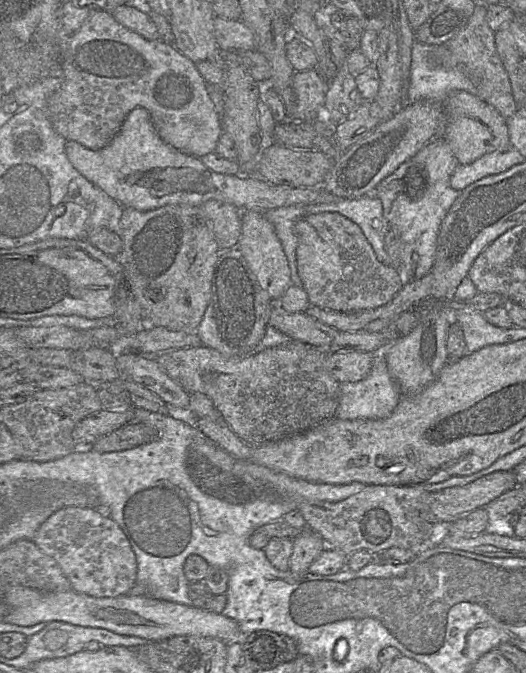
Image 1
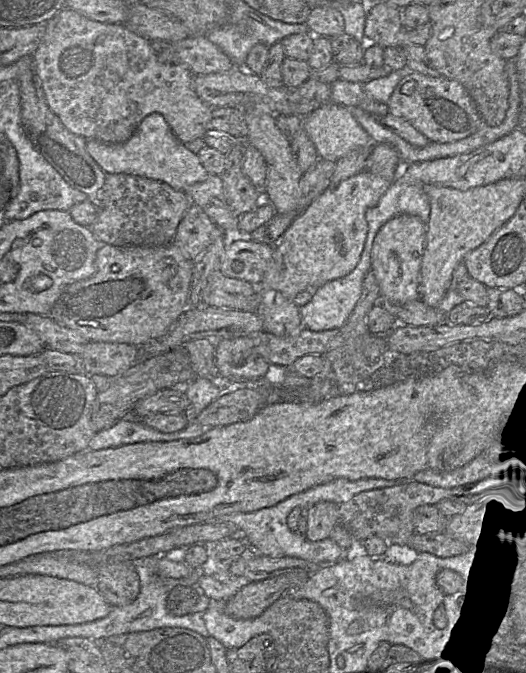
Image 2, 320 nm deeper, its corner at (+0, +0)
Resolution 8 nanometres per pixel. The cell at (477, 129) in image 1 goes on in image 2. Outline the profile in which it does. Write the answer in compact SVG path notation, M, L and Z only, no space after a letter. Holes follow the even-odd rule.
M412 71L401 79L387 103L389 112L407 119L430 142L447 143L475 133L484 121L468 90L458 81Z

